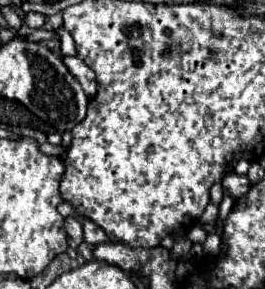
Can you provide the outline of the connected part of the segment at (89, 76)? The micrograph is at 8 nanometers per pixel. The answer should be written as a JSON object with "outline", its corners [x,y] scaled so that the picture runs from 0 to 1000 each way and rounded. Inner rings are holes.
{"outline":[[[242,197],[242,218],[264,239],[264,253],[302,280],[309,308],[325,315],[325,329],[355,336],[370,322],[370,280],[362,280],[355,246],[294,197]]]}

